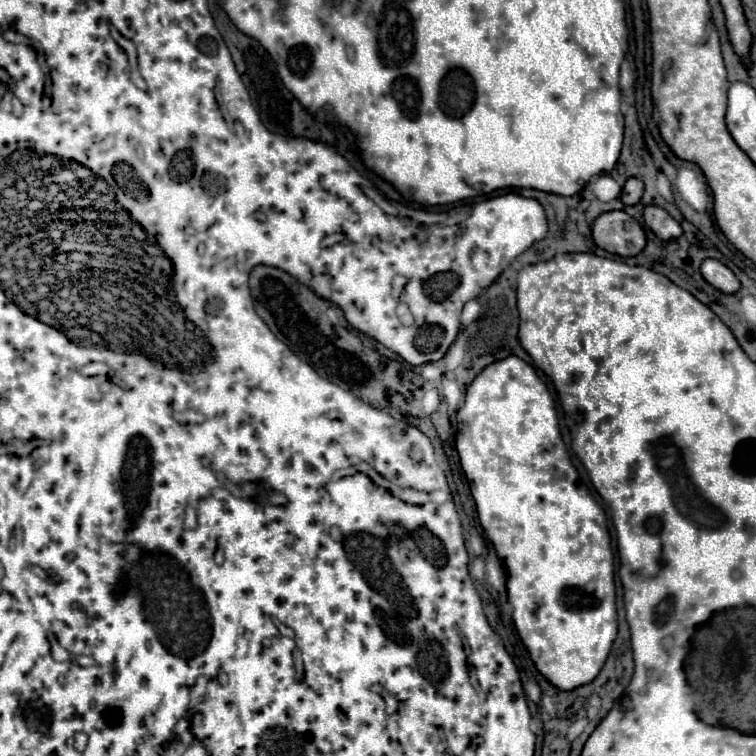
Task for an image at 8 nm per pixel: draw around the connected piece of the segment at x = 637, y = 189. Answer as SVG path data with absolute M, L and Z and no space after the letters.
M628 179L620 199L624 205L636 205L642 199L642 193L644 193L644 183L640 179Z

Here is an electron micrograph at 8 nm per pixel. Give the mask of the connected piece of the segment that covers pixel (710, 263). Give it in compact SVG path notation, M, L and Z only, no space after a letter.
M706 259L700 269L702 269L704 279L712 287L716 287L718 291L722 291L722 293L736 293L740 289L740 281L736 279L736 275L728 267L724 267L720 261Z

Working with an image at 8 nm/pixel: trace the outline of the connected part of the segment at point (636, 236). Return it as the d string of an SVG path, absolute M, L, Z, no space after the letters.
M624 211L602 213L592 225L592 233L600 249L620 257L634 257L646 247L644 229Z

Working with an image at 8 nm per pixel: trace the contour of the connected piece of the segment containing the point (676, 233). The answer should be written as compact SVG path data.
M650 205L644 209L644 223L664 241L676 239L682 235L682 227L662 207L656 207L656 205Z

